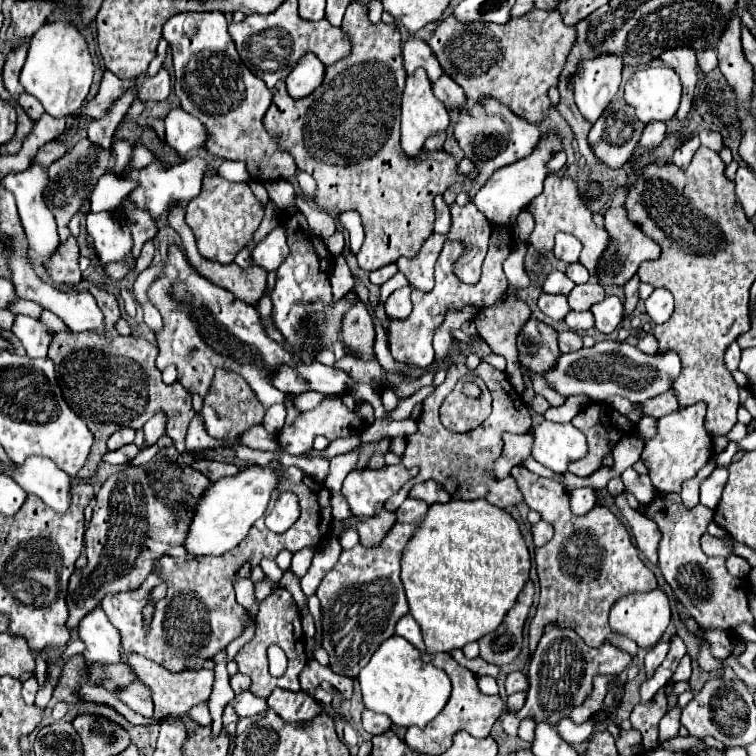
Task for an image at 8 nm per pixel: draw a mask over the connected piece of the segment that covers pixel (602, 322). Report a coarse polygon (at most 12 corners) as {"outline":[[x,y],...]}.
{"outline":[[607,296],[593,306],[595,328],[611,334],[623,320],[623,302]]}

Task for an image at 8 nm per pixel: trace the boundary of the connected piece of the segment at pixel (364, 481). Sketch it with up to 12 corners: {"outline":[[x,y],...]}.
{"outline":[[419,468],[353,470],[341,494],[355,516],[371,518]]}

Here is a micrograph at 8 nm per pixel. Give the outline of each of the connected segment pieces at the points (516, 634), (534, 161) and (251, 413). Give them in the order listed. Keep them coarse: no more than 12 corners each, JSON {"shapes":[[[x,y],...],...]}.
{"shapes":[[[527,582],[513,610],[493,634],[479,640],[489,664],[513,662],[533,604]],[[555,134],[497,170],[473,204],[491,224],[513,224],[541,194]],[[217,370],[203,400],[205,430],[237,440],[265,408],[239,374]]]}

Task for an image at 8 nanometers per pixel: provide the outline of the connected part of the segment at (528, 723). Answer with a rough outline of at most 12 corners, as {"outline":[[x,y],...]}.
{"outline":[[527,718],[520,724],[518,736],[527,742],[534,740],[536,723]]}

